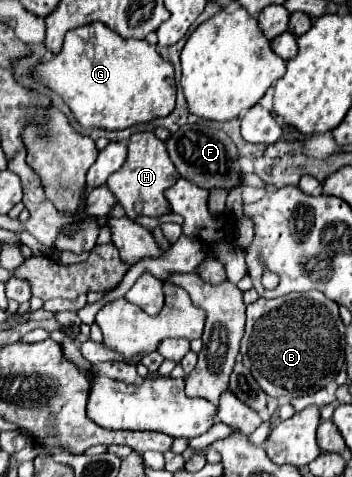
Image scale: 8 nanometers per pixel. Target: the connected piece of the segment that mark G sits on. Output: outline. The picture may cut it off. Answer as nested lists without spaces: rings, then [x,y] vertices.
[[[102,22],[70,30],[62,52],[42,62],[34,76],[64,98],[82,126],[124,130],[134,124],[164,118],[174,110],[174,66],[162,60],[156,46],[146,40],[124,40]]]

